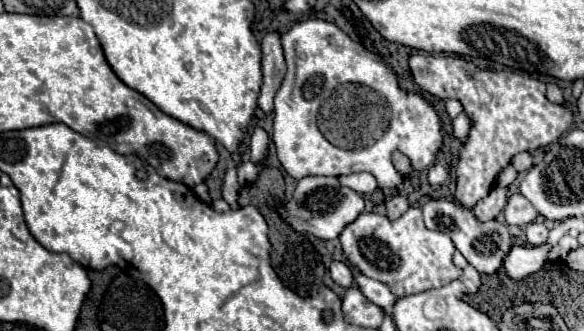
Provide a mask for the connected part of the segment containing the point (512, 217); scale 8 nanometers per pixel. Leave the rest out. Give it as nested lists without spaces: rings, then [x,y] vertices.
[[[513,193],[513,195],[507,197],[507,205],[503,209],[503,215],[505,215],[505,221],[509,225],[525,227],[525,225],[535,221],[537,211],[521,193]]]

